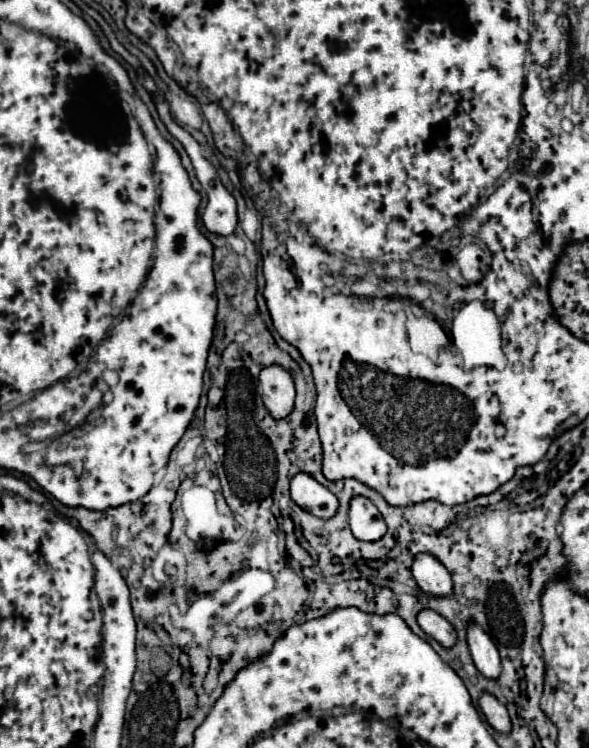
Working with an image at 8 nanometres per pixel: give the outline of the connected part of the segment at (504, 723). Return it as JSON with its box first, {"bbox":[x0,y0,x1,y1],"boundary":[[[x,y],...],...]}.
{"bbox":[480,694,512,732],"boundary":[[[480,694],[480,710],[484,712],[488,724],[498,730],[498,732],[510,732],[512,724],[510,724],[510,718],[508,718],[508,712],[506,712],[506,706],[502,706],[498,702],[498,698],[494,698],[492,694]]]}

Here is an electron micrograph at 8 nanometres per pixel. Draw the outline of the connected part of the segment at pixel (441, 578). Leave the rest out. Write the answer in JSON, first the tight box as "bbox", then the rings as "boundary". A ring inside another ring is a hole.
{"bbox":[412,554,452,596],"boundary":[[[416,554],[412,562],[412,574],[422,592],[432,596],[452,594],[450,572],[432,554]]]}

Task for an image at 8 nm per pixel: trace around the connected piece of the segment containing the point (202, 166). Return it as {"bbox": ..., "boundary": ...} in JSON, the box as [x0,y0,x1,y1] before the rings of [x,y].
{"bbox":[156,98,238,236],"boundary":[[[158,98],[156,108],[158,108],[160,120],[166,124],[168,132],[170,132],[174,138],[178,138],[178,140],[182,142],[184,150],[188,152],[188,156],[190,156],[190,160],[192,160],[192,166],[194,166],[194,170],[196,170],[196,176],[198,176],[200,184],[204,186],[204,190],[206,190],[206,194],[208,194],[208,206],[206,206],[206,210],[204,210],[204,214],[202,214],[202,222],[204,222],[204,226],[206,226],[210,232],[214,232],[214,234],[222,234],[222,236],[232,234],[234,228],[236,228],[236,222],[238,222],[238,216],[236,216],[236,200],[234,200],[234,196],[222,186],[222,182],[220,182],[220,178],[218,178],[218,174],[216,174],[216,168],[214,168],[214,166],[202,156],[202,152],[200,152],[200,144],[198,144],[198,142],[196,142],[196,140],[194,140],[194,138],[182,128],[182,126],[178,126],[178,124],[174,122],[174,118],[170,116],[168,104],[166,104],[162,98]]]}

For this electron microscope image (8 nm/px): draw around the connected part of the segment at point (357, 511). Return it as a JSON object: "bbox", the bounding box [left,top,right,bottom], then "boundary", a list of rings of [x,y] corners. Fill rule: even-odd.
{"bbox":[350,496,386,540],"boundary":[[[366,496],[350,500],[350,528],[358,540],[378,540],[386,534],[386,524],[378,508]]]}

